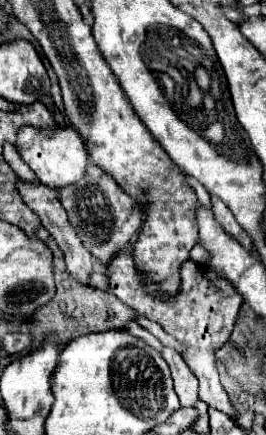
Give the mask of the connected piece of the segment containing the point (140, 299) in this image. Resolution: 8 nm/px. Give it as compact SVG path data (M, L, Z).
M128 252L118 254L118 258L114 258L114 262L110 262L108 272L110 272L110 292L114 292L120 302L130 306L138 314L150 318L152 322L158 322L164 328L164 332L172 334L176 340L186 342L190 346L190 354L186 354L186 364L200 380L200 400L206 402L208 406L228 414L230 418L236 418L238 412L234 410L228 394L224 392L224 388L220 384L212 348L222 346L232 334L234 322L240 312L240 304L242 304L242 296L238 294L238 290L234 286L230 286L230 282L226 278L218 276L210 266L196 264L192 260L188 260L180 270L180 274L182 274L180 294L174 300L166 300L166 302L162 302L158 298L150 298L142 292L142 282L140 282L138 272L134 270L132 254L128 254Z

